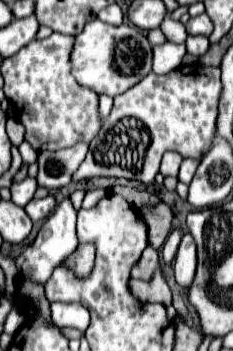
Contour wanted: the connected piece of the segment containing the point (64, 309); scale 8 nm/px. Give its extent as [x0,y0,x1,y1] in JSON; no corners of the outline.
[51,303,89,331]

